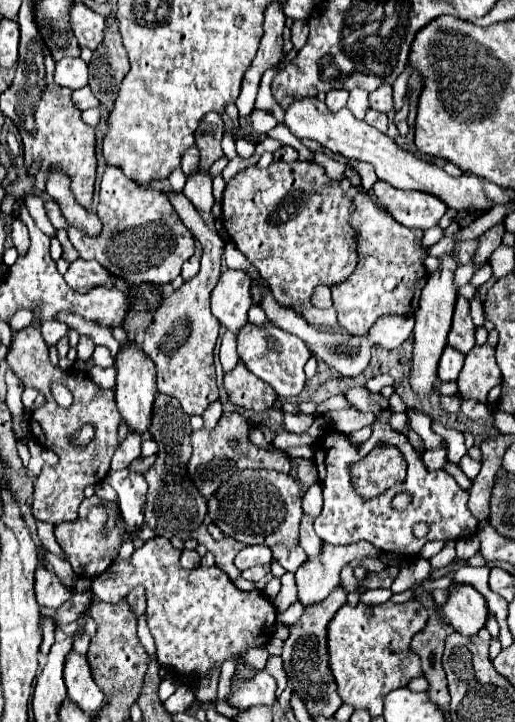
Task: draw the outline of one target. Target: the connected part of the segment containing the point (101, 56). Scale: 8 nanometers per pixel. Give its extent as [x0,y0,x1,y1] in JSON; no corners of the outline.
[89,13,129,109]

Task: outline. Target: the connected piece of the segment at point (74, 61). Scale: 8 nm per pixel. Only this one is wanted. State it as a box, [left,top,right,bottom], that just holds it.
[55,57,87,89]

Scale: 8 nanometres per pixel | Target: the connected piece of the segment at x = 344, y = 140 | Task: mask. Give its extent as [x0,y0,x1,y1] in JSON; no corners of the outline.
[283,97,493,213]

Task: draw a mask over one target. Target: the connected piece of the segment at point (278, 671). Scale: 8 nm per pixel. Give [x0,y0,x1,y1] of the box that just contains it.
[265,655,287,697]

